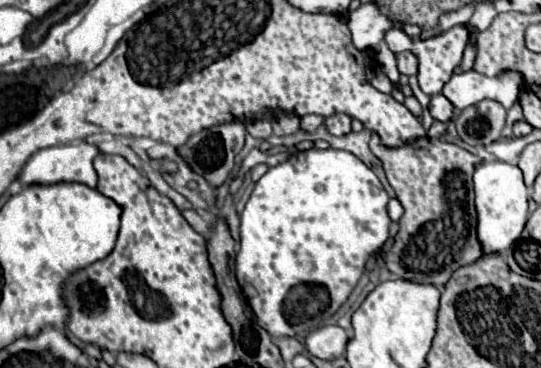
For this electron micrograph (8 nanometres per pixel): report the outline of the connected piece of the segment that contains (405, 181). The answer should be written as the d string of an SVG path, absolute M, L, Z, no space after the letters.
M372 134L370 150L382 162L386 178L404 208L394 246L386 254L386 268L398 280L412 280L416 284L442 288L456 268L474 264L482 256L482 248L476 238L472 190L472 174L476 166L482 164L482 158L458 144L426 136L400 148L384 148L384 144L380 144L380 136Z

